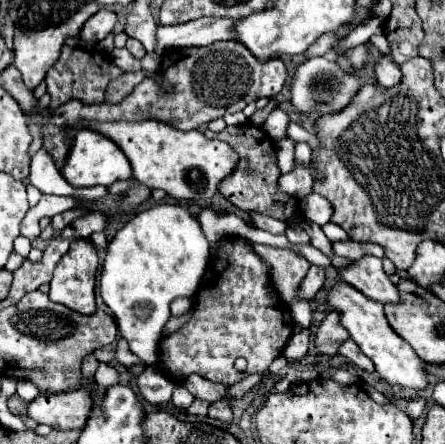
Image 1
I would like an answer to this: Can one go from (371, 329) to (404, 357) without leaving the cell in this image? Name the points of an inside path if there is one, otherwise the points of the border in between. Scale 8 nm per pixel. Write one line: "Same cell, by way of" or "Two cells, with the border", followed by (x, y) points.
Same cell, by way of (388, 340)

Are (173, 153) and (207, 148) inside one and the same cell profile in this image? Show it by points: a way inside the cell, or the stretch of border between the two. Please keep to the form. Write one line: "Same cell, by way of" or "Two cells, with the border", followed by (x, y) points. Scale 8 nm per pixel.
Same cell, by way of (191, 149)

